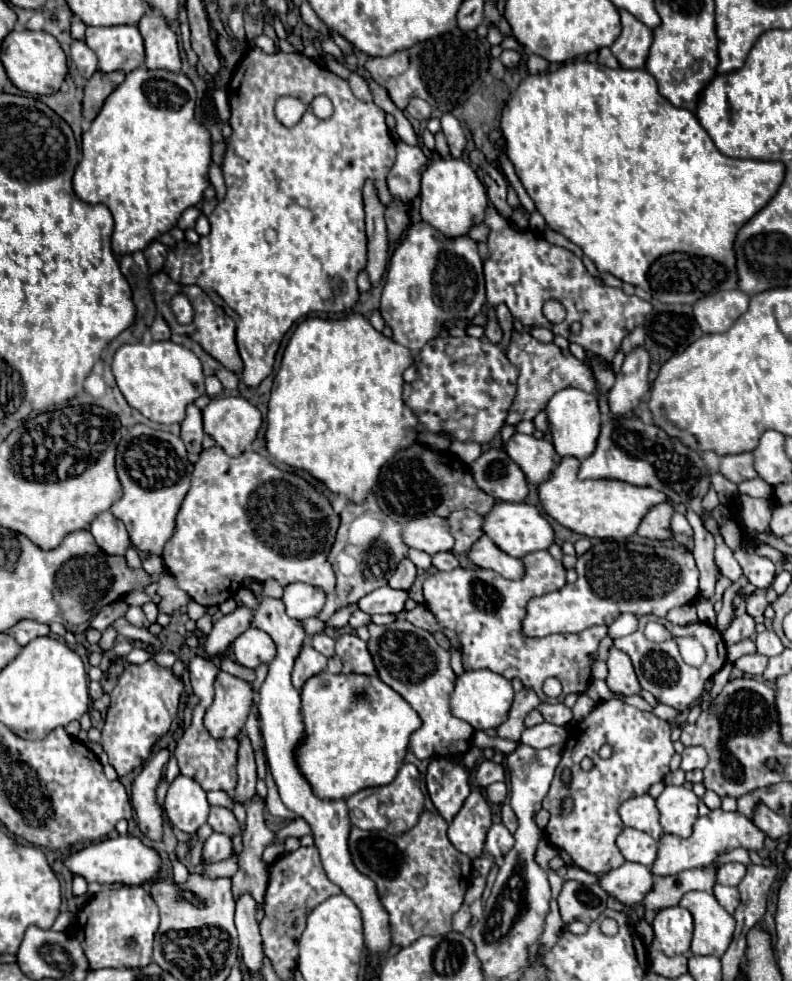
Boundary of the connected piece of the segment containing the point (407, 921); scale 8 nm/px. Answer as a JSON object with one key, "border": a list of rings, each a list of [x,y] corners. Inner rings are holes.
{"border":[[[426,810],[418,824],[402,836],[364,832],[360,828],[350,832],[354,866],[376,882],[380,900],[390,914],[392,944],[396,946],[406,948],[420,936],[440,936],[452,930],[452,916],[460,910],[470,884],[472,862],[450,844],[446,830],[446,820]]]}

